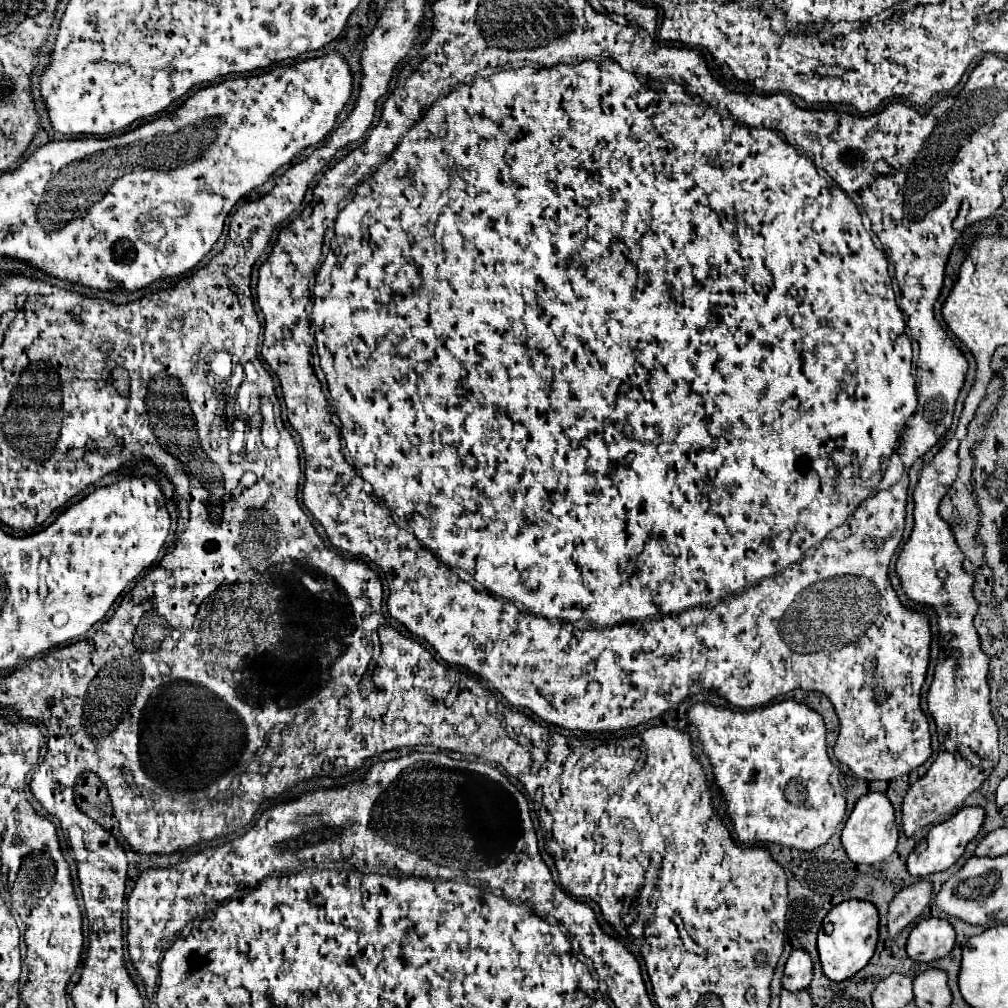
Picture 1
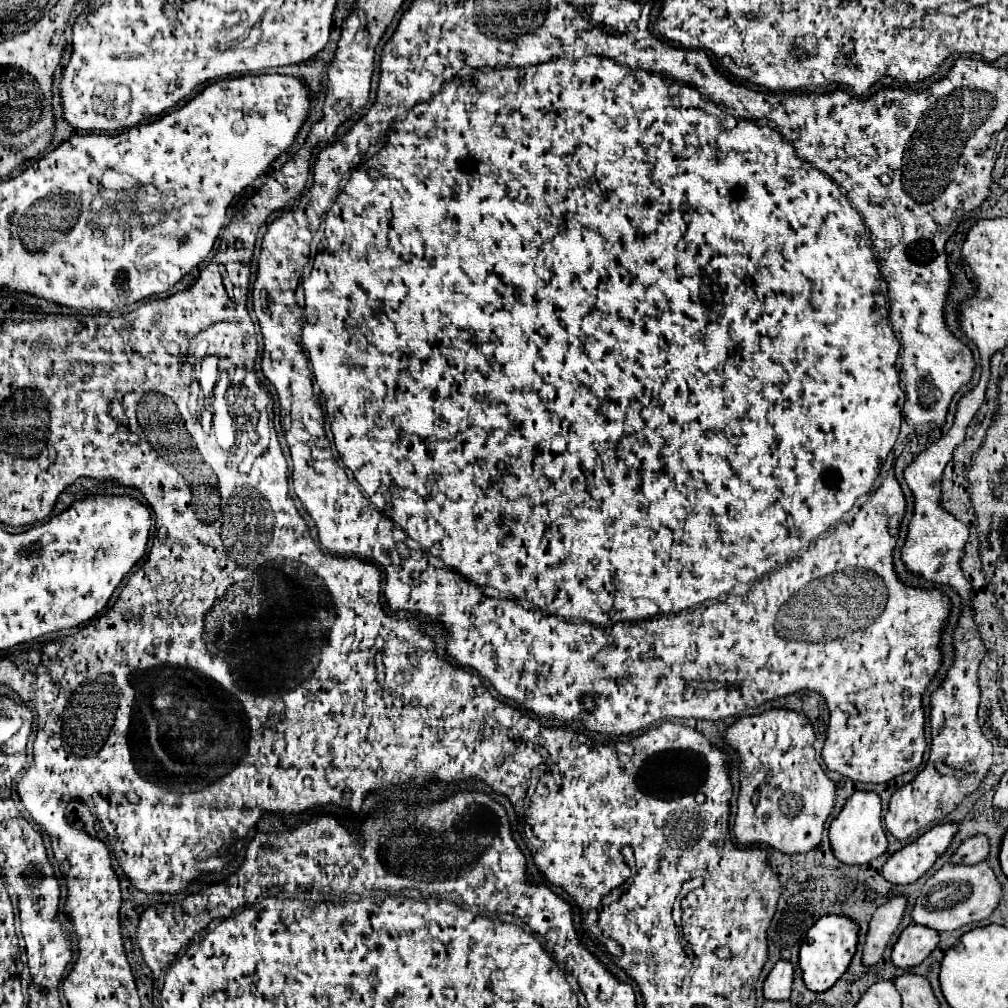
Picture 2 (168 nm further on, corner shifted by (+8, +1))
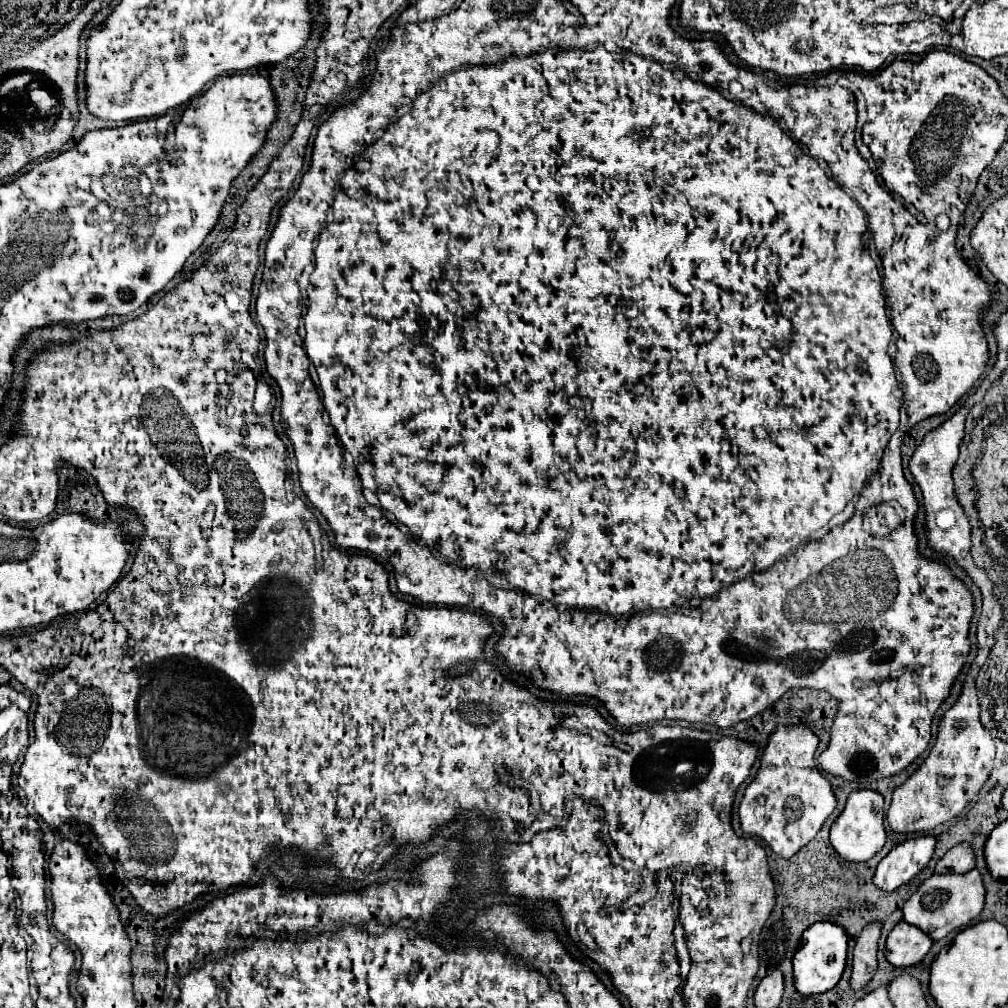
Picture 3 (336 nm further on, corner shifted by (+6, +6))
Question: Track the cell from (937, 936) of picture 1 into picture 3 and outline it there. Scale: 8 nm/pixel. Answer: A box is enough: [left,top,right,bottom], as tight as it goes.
[886,921,932,967]

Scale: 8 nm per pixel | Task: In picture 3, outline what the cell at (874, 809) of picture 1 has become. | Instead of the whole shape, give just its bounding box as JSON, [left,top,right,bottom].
[830,789,886,861]

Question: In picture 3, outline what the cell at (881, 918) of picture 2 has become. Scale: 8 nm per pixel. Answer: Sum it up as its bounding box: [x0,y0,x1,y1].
[850,921,882,989]

